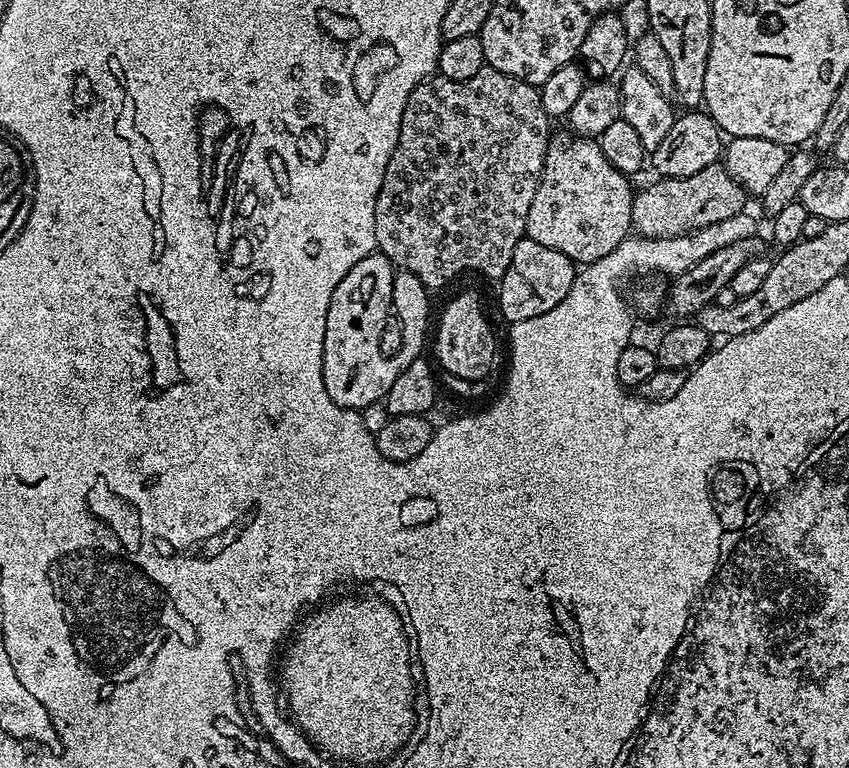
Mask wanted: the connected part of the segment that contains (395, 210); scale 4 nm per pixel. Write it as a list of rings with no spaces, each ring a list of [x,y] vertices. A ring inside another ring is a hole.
[[[484,67],[474,74],[474,78],[466,78],[466,82],[454,82],[439,74],[424,80],[410,94],[406,102],[406,110],[402,114],[402,126],[398,134],[398,146],[386,166],[386,178],[382,178],[382,190],[378,190],[378,198],[374,206],[374,238],[380,253],[399,271],[414,274],[430,290],[444,288],[451,280],[459,278],[463,272],[477,272],[480,276],[489,276],[492,282],[499,281],[506,274],[506,266],[510,266],[510,258],[514,258],[514,246],[525,239],[528,227],[526,218],[530,214],[530,202],[534,202],[534,194],[540,185],[540,175],[546,162],[546,150],[550,139],[548,132],[550,118],[546,110],[542,110],[542,98],[539,87],[527,84],[518,78],[510,78],[510,74],[502,74],[502,70]]]

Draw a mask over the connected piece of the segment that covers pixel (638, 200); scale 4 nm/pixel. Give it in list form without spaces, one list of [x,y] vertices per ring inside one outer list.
[[[717,162],[698,170],[698,174],[690,174],[686,178],[669,180],[657,179],[657,184],[635,193],[632,198],[632,232],[646,238],[670,238],[671,236],[686,236],[699,228],[710,226],[714,222],[726,222],[726,218],[734,218],[739,212],[745,211],[744,199],[746,193],[742,185],[724,169],[723,163]]]

